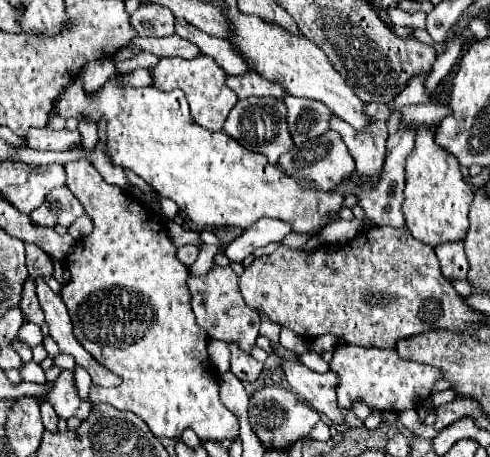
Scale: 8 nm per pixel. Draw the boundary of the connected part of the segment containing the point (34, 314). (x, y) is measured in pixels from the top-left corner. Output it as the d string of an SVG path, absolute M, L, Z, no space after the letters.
M28 279L22 291L22 301L20 301L20 311L26 321L40 325L42 337L48 337L48 325L42 317L42 309L38 305L38 297L34 297L34 279Z

